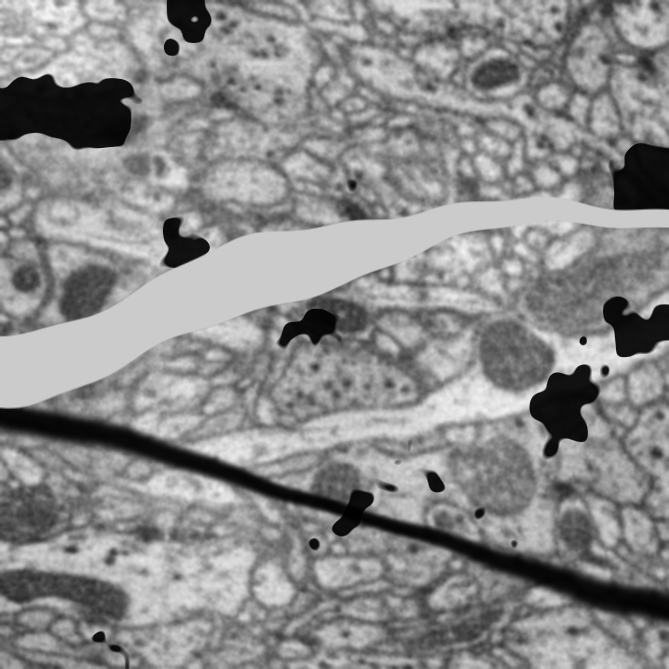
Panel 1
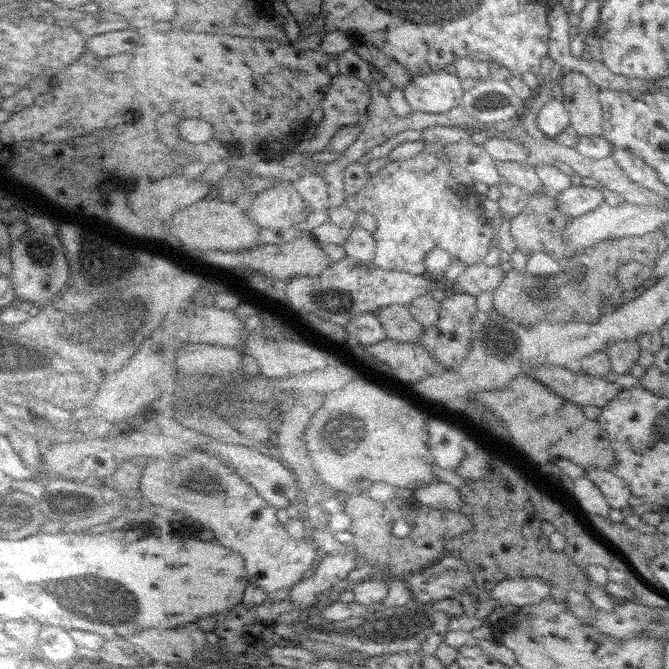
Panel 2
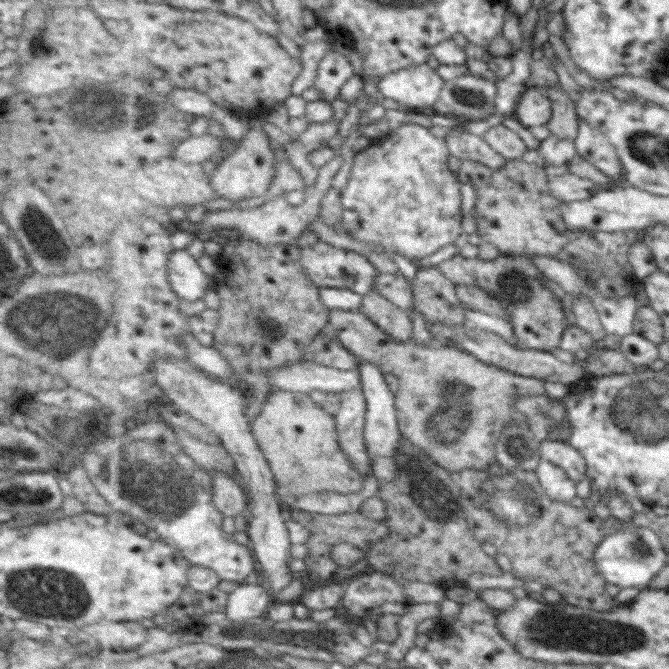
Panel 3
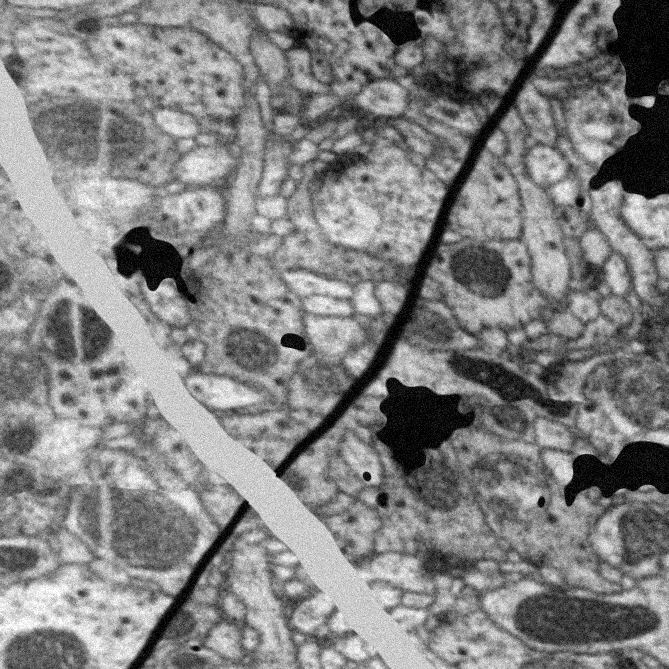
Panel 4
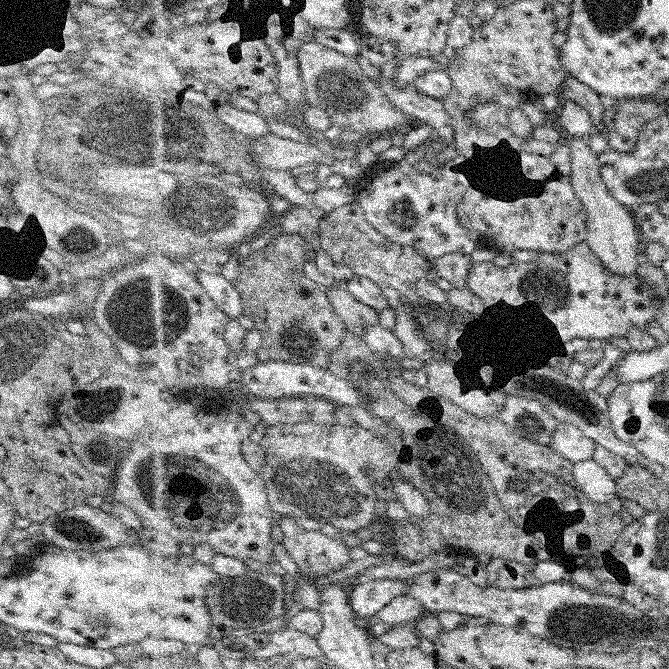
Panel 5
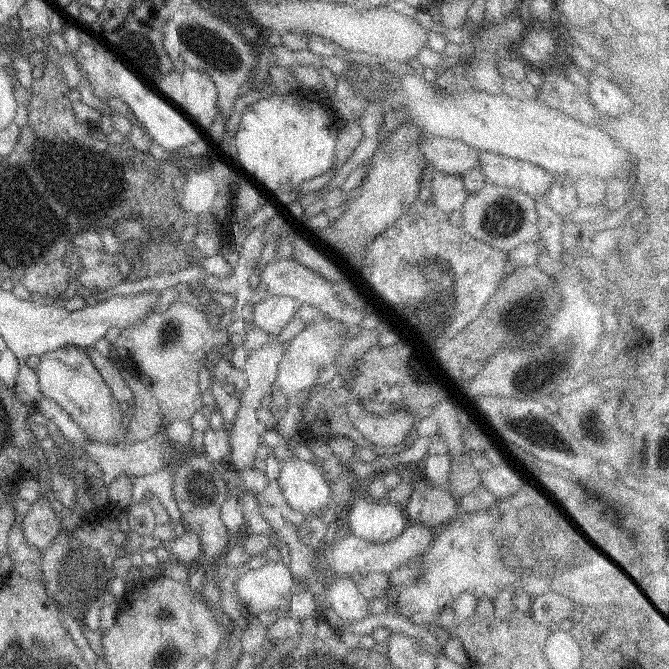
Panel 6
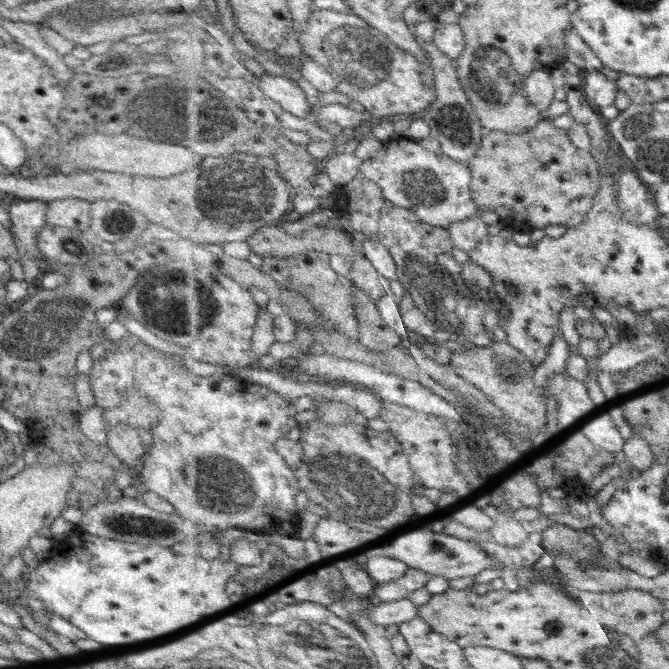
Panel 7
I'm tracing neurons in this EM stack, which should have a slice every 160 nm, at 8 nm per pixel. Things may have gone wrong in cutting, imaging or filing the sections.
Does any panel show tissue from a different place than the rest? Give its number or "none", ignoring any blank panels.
6

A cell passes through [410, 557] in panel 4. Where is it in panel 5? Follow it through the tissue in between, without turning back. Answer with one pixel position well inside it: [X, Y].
[369, 598]

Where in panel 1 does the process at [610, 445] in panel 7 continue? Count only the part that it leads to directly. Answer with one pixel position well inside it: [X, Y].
[606, 514]

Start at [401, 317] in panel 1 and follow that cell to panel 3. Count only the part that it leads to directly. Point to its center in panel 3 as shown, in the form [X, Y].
[394, 321]

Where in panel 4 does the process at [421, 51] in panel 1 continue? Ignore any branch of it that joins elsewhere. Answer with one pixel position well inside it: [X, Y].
[385, 99]

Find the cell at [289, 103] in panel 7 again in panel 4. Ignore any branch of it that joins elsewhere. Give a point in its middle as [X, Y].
[178, 123]

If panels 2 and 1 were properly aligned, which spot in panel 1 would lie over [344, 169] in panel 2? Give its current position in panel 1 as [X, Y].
[347, 137]

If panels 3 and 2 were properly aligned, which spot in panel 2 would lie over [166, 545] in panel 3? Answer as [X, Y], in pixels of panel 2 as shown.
[218, 549]

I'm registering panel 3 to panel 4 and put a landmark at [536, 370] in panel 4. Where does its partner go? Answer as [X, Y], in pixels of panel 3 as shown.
[562, 386]

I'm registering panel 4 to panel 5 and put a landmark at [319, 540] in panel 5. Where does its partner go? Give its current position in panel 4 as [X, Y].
[250, 553]

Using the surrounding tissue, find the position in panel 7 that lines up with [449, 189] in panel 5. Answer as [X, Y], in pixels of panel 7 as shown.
[472, 159]

